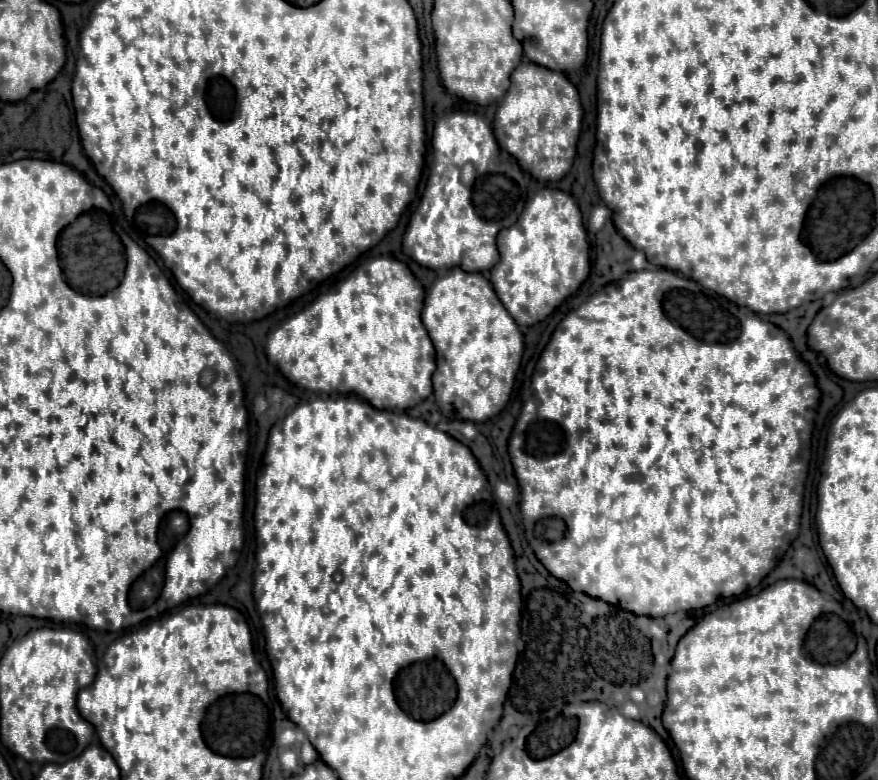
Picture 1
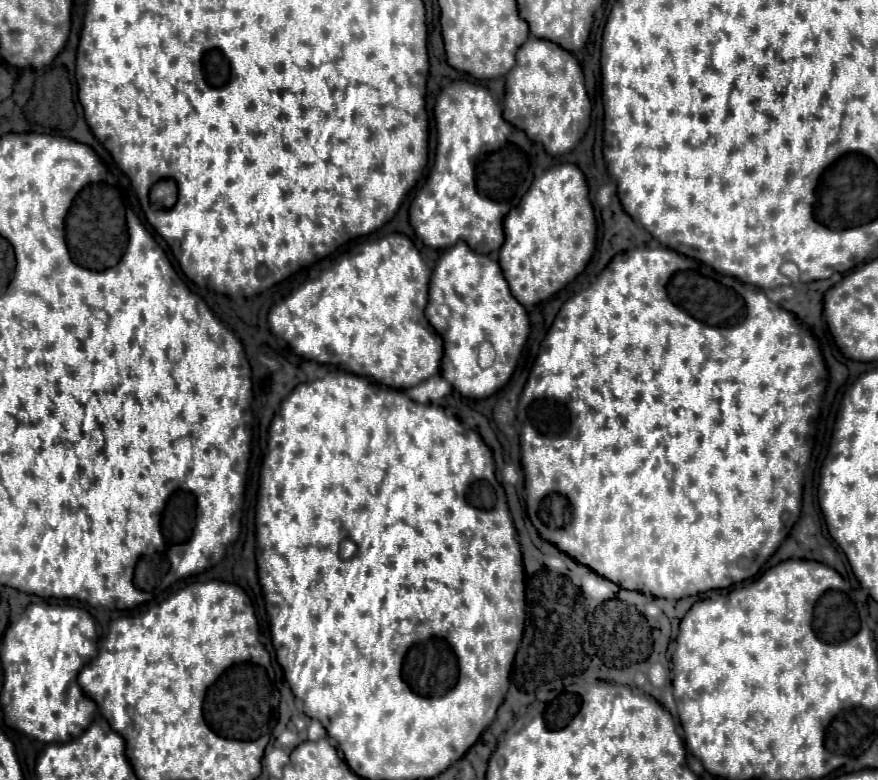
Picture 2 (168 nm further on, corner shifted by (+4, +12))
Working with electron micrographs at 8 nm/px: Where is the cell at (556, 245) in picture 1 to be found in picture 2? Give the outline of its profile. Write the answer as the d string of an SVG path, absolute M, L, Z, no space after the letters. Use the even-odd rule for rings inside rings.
M558 165L538 177L522 197L520 205L516 205L516 209L512 209L512 213L508 213L508 217L504 219L504 237L506 239L498 253L498 263L512 295L524 307L532 307L546 301L546 297L552 297L566 283L574 281L590 261L596 237L594 209L588 199L588 185L582 171L576 165Z

